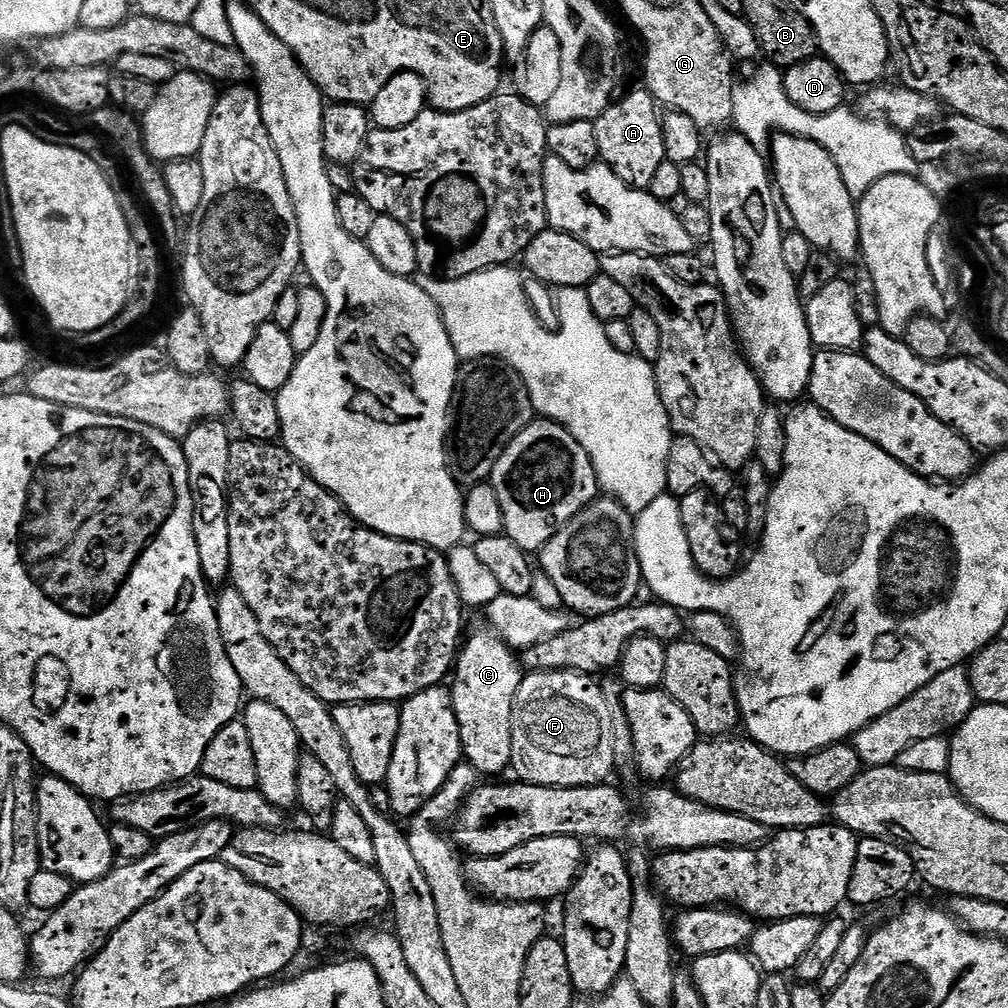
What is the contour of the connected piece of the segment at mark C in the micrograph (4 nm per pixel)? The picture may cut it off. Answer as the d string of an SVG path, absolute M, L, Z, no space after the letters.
M491 631L467 640L456 657L452 684L450 680L452 705L460 727L460 750L481 777L496 778L512 763L512 707L522 679L522 664L517 653Z

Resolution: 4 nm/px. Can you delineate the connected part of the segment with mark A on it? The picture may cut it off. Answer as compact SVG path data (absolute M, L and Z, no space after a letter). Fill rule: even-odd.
M647 90L632 92L609 104L606 111L595 120L598 134L600 160L607 164L622 182L631 188L647 190L658 166L666 158L664 155L664 126L658 101ZM657 108L657 109L656 109Z

